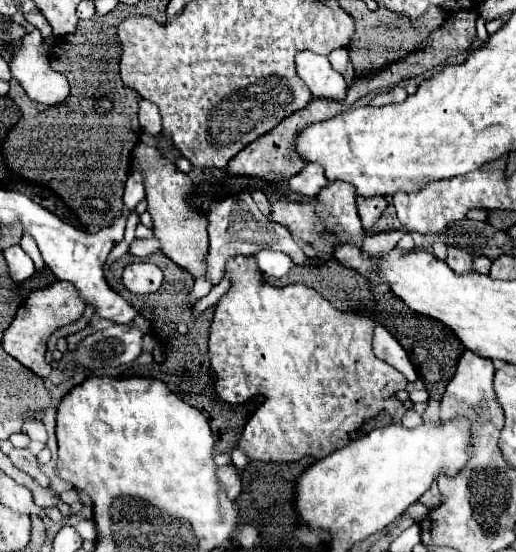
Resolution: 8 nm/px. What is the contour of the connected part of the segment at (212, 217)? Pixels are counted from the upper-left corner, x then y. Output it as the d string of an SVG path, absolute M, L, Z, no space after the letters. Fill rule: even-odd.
M243 192L239 196L229 196L223 202L215 202L207 214L209 220L209 252L207 252L207 271L209 275L220 279L209 279L213 286L216 286L225 274L225 264L229 258L233 256L251 256L259 250L281 250L289 256L293 256L293 260L299 266L309 266L309 258L303 254L303 250L295 244L295 240L291 238L289 230L277 222L271 224L271 220L259 212L257 204L253 202L251 194Z

